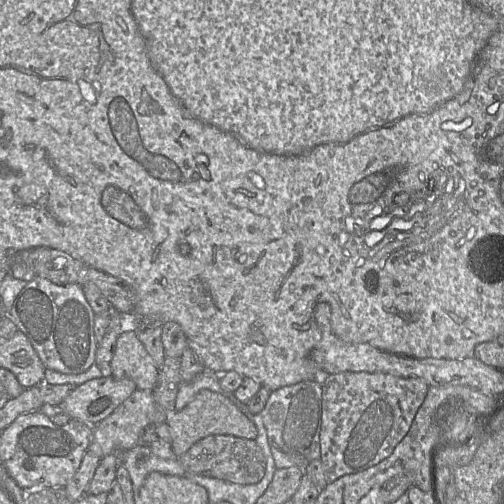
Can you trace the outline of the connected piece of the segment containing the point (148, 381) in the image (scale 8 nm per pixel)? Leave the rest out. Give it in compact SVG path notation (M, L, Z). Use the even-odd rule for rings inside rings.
M124 331L120 334L109 364L112 376L117 380L129 378L134 381L138 390L154 390L159 369L139 340L136 331Z

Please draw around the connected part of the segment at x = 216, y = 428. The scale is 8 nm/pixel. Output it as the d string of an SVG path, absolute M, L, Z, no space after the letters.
M208 389L197 393L182 410L172 412L166 423L170 428L171 446L178 458L184 455L194 443L209 435L231 435L251 440L257 437L254 423L229 398Z

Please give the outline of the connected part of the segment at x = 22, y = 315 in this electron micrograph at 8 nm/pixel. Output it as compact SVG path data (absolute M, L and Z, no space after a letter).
M36 276L26 283L16 297L8 317L18 330L27 336L45 368L63 374L81 374L95 363L98 349L94 333L95 313L87 302L82 285L57 285L46 278Z

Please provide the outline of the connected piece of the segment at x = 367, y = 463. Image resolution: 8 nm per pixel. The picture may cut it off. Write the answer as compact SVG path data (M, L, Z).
M341 372L321 377L320 460L327 484L374 466L394 451L408 433L429 385L420 378L385 373Z

